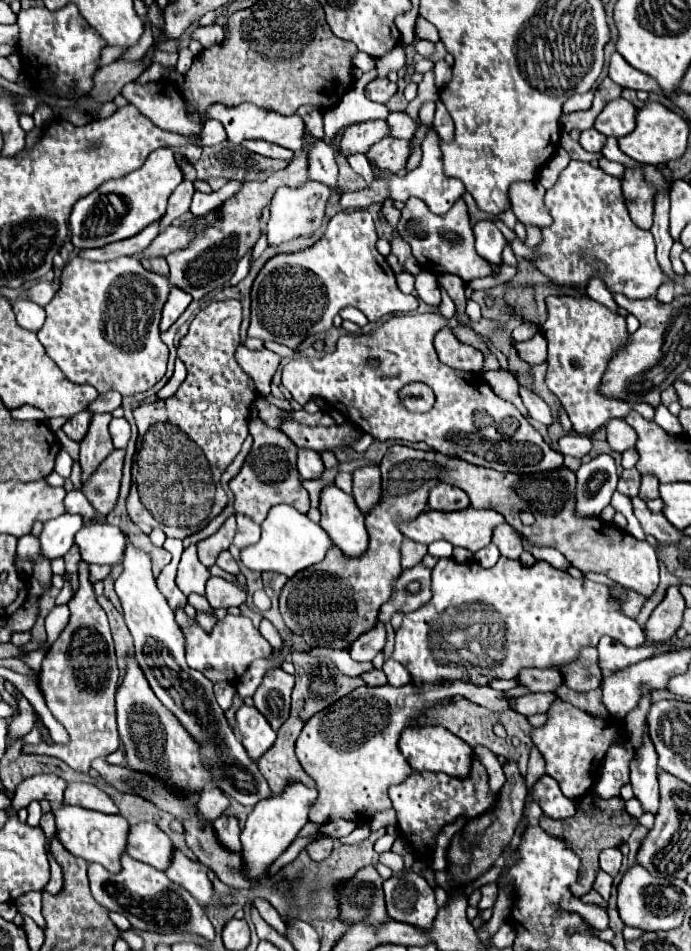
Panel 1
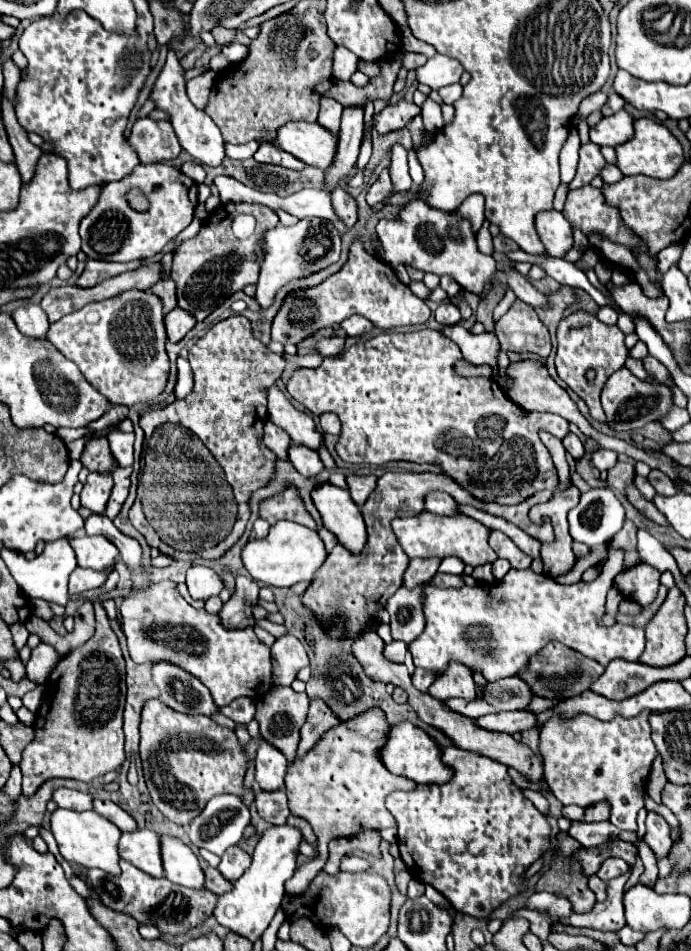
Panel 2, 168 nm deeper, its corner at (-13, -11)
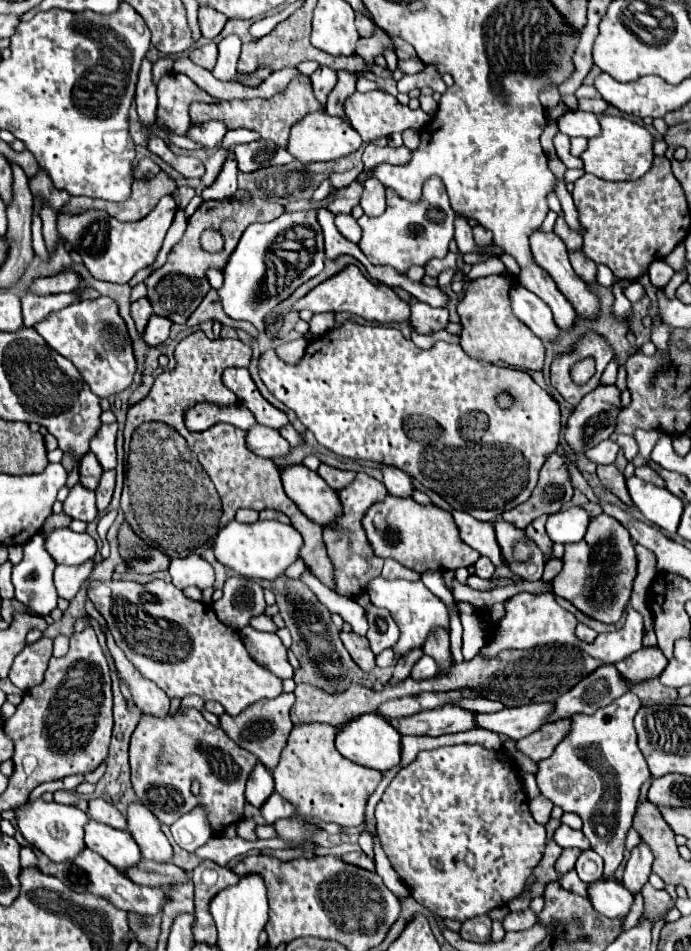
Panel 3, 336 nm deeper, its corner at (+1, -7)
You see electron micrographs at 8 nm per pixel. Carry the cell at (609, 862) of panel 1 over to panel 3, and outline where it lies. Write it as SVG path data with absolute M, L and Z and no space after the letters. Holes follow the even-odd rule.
M586 850L576 860L576 872L582 882L592 884L602 878L602 858L594 850Z

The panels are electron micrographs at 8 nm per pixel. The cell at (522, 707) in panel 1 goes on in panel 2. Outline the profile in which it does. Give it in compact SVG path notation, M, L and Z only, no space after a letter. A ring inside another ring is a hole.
M516 710L516 712L502 712L502 714L488 714L482 718L476 718L482 728L514 734L514 732L524 732L530 730L538 724L538 714L526 712L526 710Z

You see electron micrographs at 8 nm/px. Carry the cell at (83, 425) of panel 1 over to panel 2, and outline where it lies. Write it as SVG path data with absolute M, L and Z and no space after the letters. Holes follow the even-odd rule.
M106 436L92 438L86 442L84 452L80 456L80 462L90 470L90 472L108 472L112 468L112 452L108 448Z

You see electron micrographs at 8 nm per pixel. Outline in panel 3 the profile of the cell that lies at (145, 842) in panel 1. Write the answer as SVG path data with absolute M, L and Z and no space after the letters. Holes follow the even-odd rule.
M92 818L84 826L84 844L118 870L134 866L142 858L138 852L138 844L134 844L134 838L128 832L114 830Z

